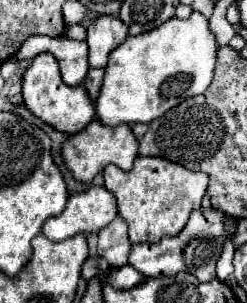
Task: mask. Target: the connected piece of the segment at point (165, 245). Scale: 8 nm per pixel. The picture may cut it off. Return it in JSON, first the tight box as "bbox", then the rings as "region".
{"bbox":[129,210,229,282],"region":[[[201,210],[193,212],[187,226],[179,236],[163,238],[159,244],[133,244],[129,252],[129,264],[145,276],[171,276],[177,272],[191,272],[199,282],[209,282],[215,276],[215,262],[223,248],[223,238],[229,236],[229,230],[223,224],[221,210]]]}

